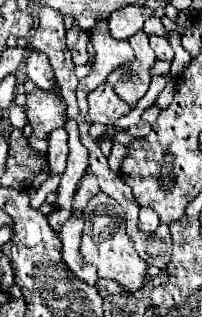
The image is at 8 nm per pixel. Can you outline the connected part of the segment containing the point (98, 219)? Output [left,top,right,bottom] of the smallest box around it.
[81,193,147,293]

